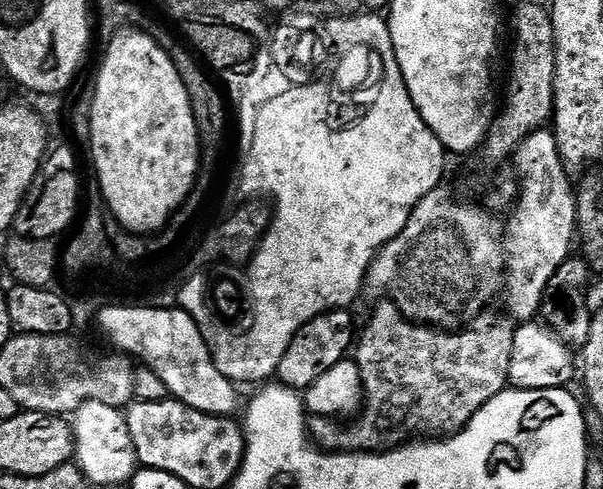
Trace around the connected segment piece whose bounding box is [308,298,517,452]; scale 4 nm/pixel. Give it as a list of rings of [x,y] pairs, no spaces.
[[[385,298],[380,305],[372,312],[372,317],[368,320],[368,325],[364,328],[364,333],[359,333],[358,343],[354,348],[354,359],[358,370],[362,374],[362,386],[364,387],[364,402],[362,411],[359,413],[357,422],[353,428],[339,428],[335,419],[327,416],[312,416],[308,421],[308,431],[311,439],[315,441],[319,447],[329,452],[362,452],[372,450],[377,447],[376,436],[388,436],[395,428],[400,428],[408,419],[411,418],[412,412],[420,411],[420,424],[424,428],[452,428],[448,430],[459,430],[468,424],[474,414],[478,414],[478,410],[482,410],[482,406],[486,406],[486,402],[490,402],[499,392],[505,391],[509,387],[510,381],[510,358],[514,354],[514,334],[517,330],[517,325],[514,323],[511,315],[503,316],[500,312],[492,312],[493,310],[481,311],[480,315],[467,325],[463,330],[441,330],[435,326],[429,326],[419,322],[413,322],[400,311],[400,305],[393,302],[391,299]]]

